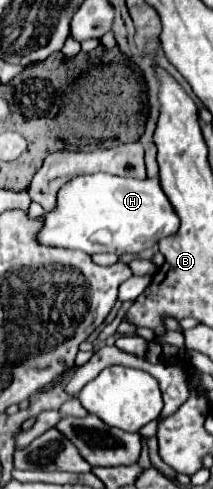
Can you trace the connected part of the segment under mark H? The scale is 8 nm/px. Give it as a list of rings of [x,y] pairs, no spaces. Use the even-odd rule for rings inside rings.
[[[105,173],[81,175],[71,179],[59,189],[57,195],[57,209],[45,213],[45,227],[39,233],[39,241],[43,245],[65,247],[65,249],[81,249],[89,255],[95,253],[115,253],[115,255],[137,255],[143,249],[149,249],[159,243],[159,239],[177,233],[179,219],[177,213],[171,209],[171,203],[163,195],[159,179],[131,179],[131,177],[115,177]]]

